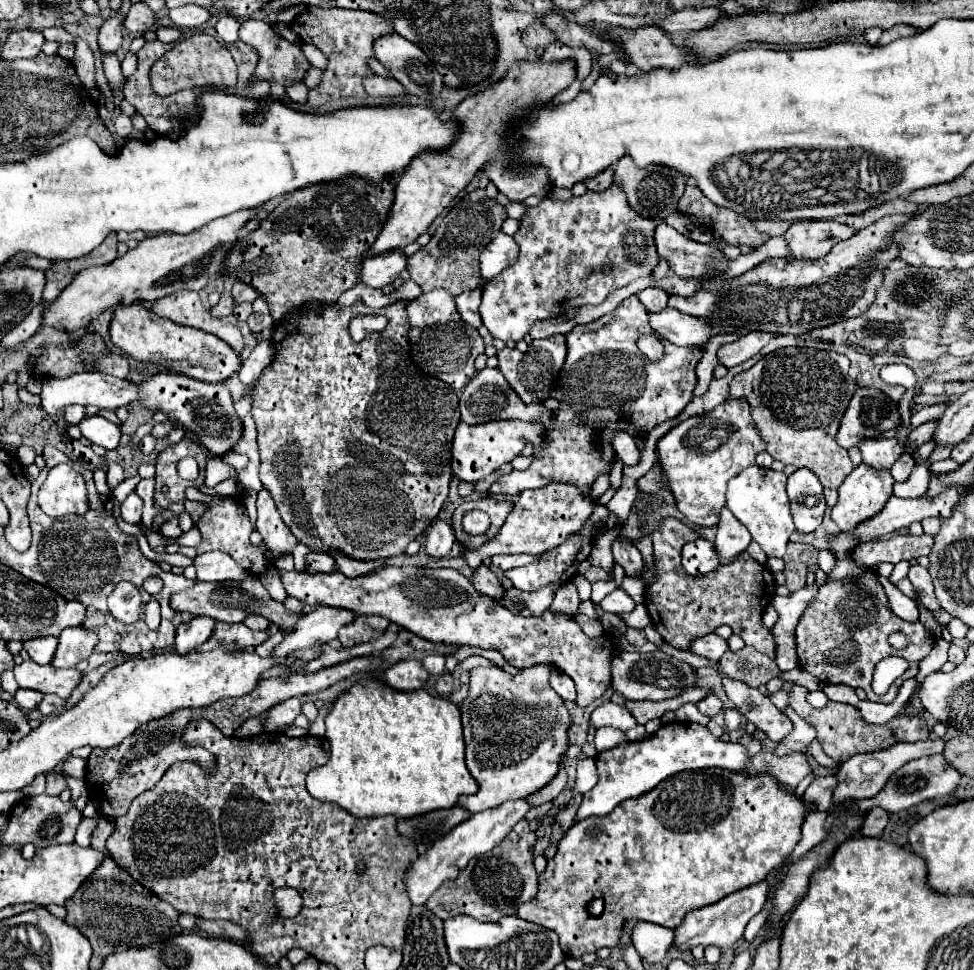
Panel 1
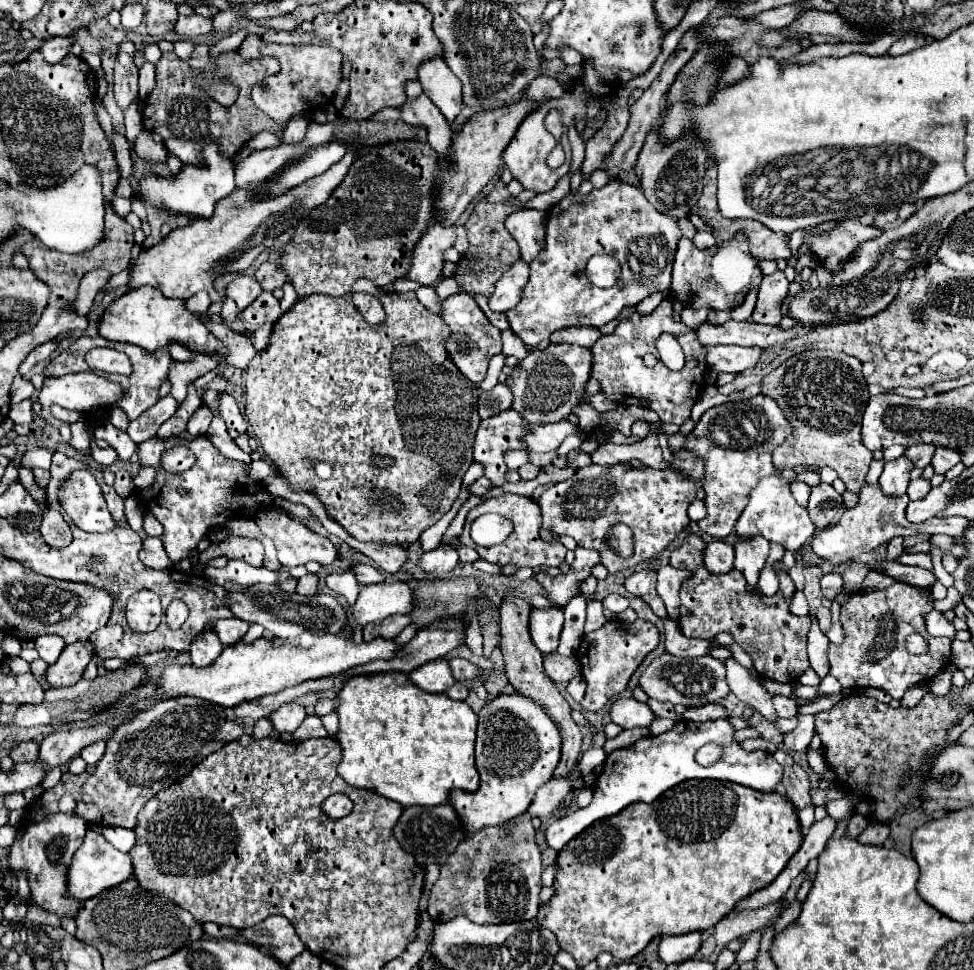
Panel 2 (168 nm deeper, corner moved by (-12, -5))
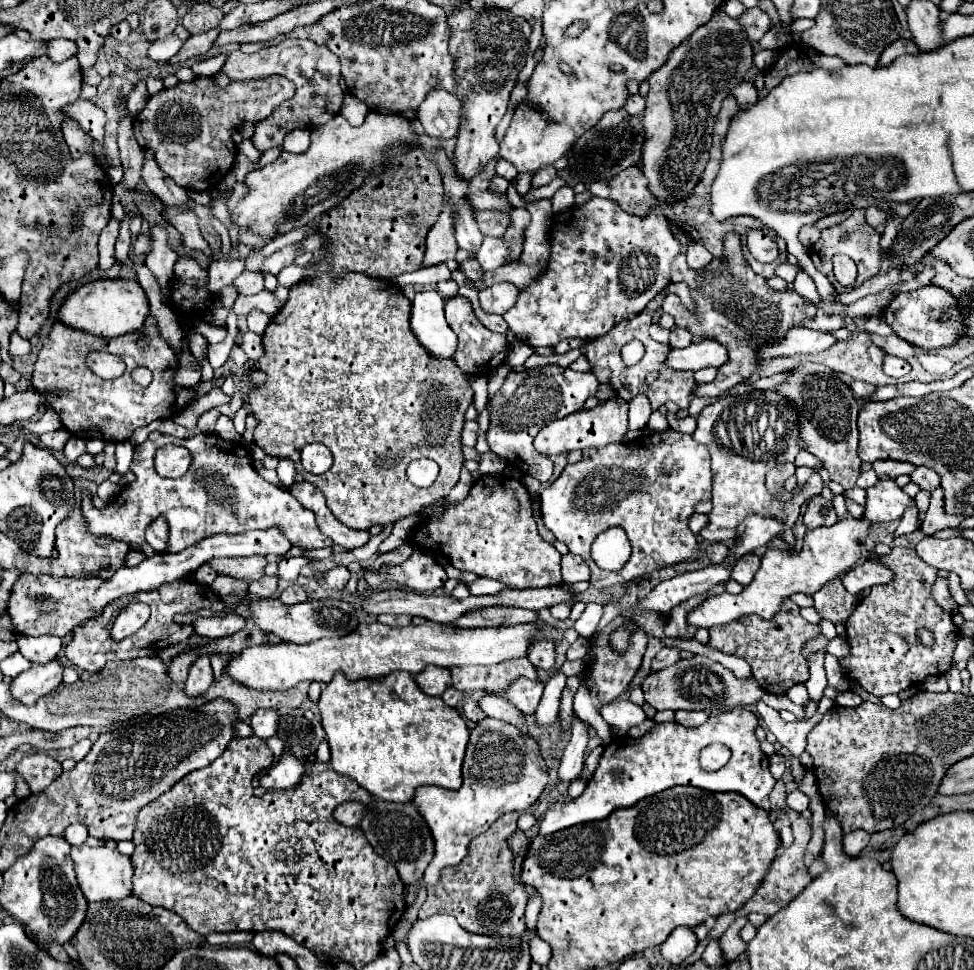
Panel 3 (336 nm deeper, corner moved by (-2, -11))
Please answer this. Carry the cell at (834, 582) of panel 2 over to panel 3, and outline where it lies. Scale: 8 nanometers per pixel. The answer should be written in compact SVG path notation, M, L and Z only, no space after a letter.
M840 580L826 584L820 592L814 594L814 608L818 610L822 618L834 624L846 624L846 620L850 618L850 614L856 608L856 602L858 598L846 592Z

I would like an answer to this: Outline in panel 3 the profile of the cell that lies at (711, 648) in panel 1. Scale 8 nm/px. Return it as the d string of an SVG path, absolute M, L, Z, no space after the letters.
M662 648L658 654L656 654L656 658L652 660L652 672L658 672L658 670L662 670L662 668L666 668L666 666L672 666L672 664L676 664L680 660L680 650L678 648Z

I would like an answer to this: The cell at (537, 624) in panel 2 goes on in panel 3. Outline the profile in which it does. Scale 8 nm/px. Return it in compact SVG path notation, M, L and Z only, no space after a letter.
M540 638L538 642L534 642L530 646L528 652L528 660L534 664L534 668L538 670L552 670L556 666L556 652L554 652L554 644L546 638Z

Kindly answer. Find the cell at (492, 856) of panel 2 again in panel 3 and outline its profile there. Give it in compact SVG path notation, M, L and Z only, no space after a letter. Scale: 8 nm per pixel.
M508 812L498 822L494 822L488 832L482 832L474 840L470 840L466 858L456 866L446 866L442 870L440 882L428 888L428 898L422 904L418 918L452 914L464 930L474 934L512 938L520 938L524 934L524 910L528 896L524 892L524 886L512 876L514 856L506 842L508 836L516 832L518 816L518 812Z

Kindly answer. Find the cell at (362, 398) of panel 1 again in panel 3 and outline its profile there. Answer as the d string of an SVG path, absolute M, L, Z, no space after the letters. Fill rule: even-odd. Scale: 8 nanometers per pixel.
M346 272L346 276L342 276L342 280L334 280L330 274L318 274L310 282L308 280L300 280L298 284L294 284L290 288L288 302L270 320L270 324L268 324L264 336L262 336L262 344L266 348L264 358L260 362L248 362L246 364L248 370L250 368L258 368L258 370L264 370L268 374L266 384L262 388L254 388L250 392L250 398L246 400L250 412L258 418L258 428L254 430L254 444L258 444L268 456L294 460L298 464L296 466L298 474L304 480L312 482L318 490L324 492L328 508L348 528L370 530L370 526L374 526L374 524L382 524L382 526L394 524L400 518L404 518L408 514L416 514L424 506L430 506L430 504L438 502L440 498L448 496L450 490L460 480L460 470L462 470L462 462L464 462L462 450L460 450L460 446L462 446L460 432L462 432L462 424L464 424L464 412L472 404L474 392L468 386L464 374L456 368L456 364L452 360L438 360L436 356L430 356L430 352L426 352L422 348L422 344L418 344L418 340L414 340L414 334L410 332L410 308L412 308L412 302L402 294L402 290L396 284L392 284L390 280L374 280L374 278L370 278L370 276L362 274L362 272ZM312 442L328 444L328 448L332 450L332 456L334 456L332 468L328 472L320 474L320 476L310 474L310 472L306 472L300 466L300 452L302 452L302 448L306 444L312 444ZM418 458L430 458L430 460L434 460L440 466L438 480L430 488L418 488L418 486L412 486L412 482L408 482L406 468L408 468L408 464L412 460L418 460Z

